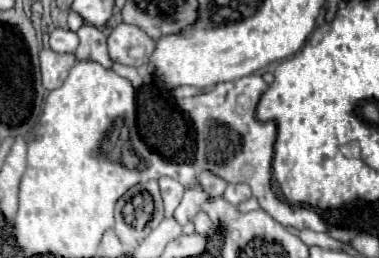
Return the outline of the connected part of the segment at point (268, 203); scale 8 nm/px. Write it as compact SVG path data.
M251 74L245 78L233 80L233 82L217 84L213 90L201 94L201 96L177 100L177 106L189 114L189 118L193 120L193 124L197 128L197 156L195 156L197 166L201 170L215 172L217 176L225 178L227 182L249 184L253 194L259 198L261 208L265 212L269 212L269 216L273 216L279 224L295 226L297 230L311 228L315 232L326 233L329 230L328 225L315 214L313 208L283 204L273 194L273 190L269 186L275 130L271 130L271 126L267 128L267 124L263 124L255 118L257 102L263 96L265 88L269 88L269 84L259 74Z

